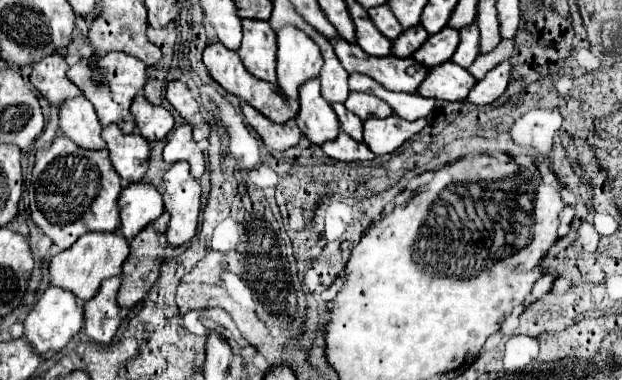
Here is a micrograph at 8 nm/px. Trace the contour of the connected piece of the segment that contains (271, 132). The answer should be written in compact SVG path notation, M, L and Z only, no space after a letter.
M244 104L242 112L244 112L248 124L260 134L260 138L266 144L268 150L280 150L280 152L288 150L288 148L296 146L300 142L300 138L302 138L302 132L298 130L298 126L296 126L294 120L290 120L286 124L270 122L266 116L262 116L250 104Z

